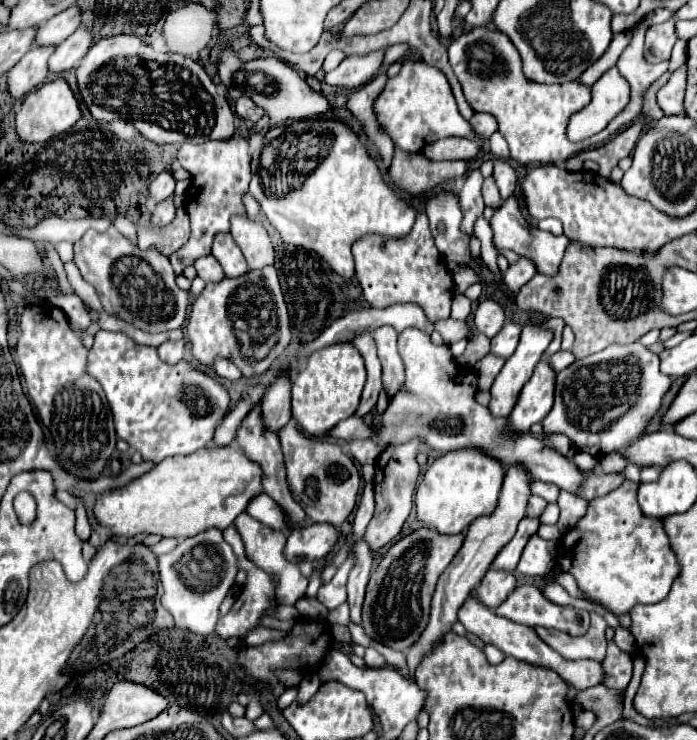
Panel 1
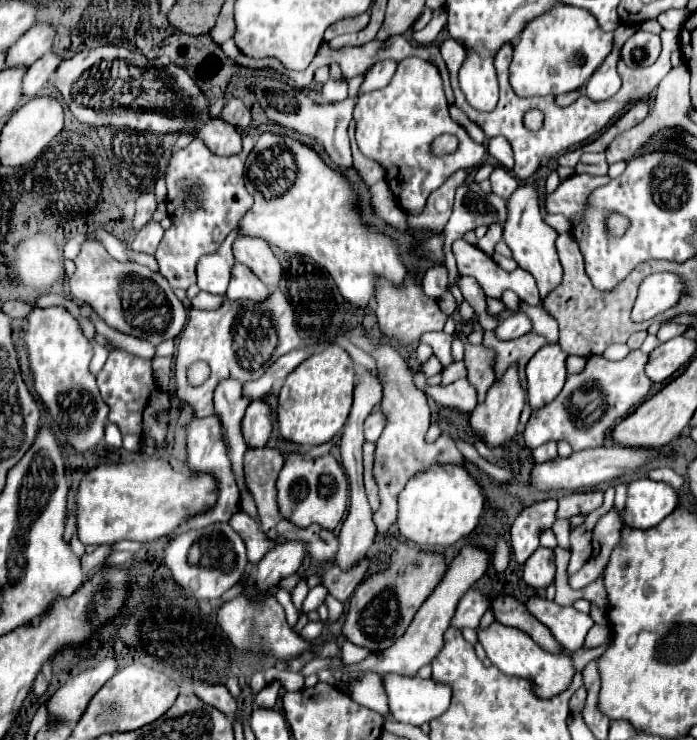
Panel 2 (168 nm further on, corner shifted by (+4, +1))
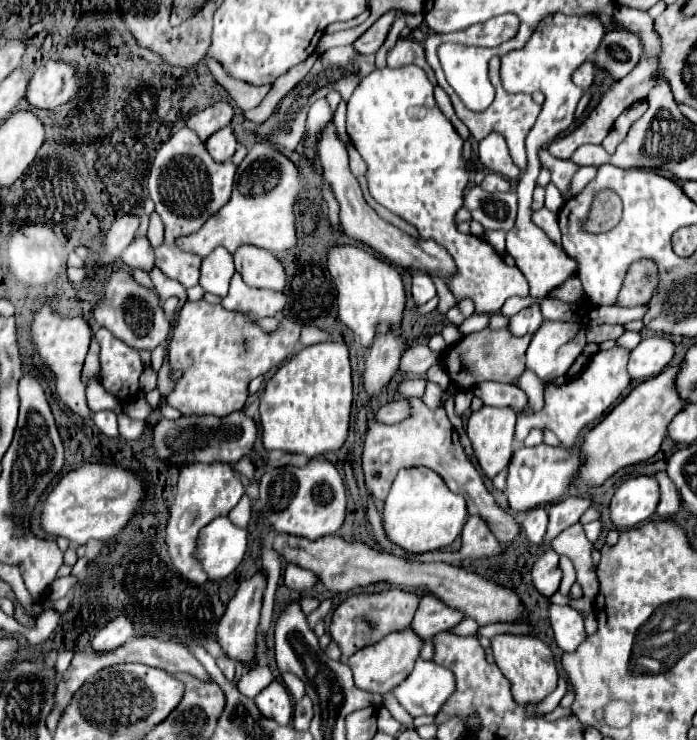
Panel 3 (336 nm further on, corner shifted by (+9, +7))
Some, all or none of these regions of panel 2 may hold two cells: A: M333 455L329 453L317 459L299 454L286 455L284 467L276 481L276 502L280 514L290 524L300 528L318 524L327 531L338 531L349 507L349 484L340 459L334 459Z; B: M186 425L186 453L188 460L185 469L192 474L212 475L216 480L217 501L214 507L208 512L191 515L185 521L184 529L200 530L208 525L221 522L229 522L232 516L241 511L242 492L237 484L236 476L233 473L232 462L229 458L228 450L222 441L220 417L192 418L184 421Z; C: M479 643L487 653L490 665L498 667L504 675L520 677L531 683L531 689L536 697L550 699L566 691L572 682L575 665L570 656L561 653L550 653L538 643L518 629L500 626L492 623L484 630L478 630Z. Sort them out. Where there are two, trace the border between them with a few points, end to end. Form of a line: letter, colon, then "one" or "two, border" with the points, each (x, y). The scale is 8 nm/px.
A: one
B: one
C: one

